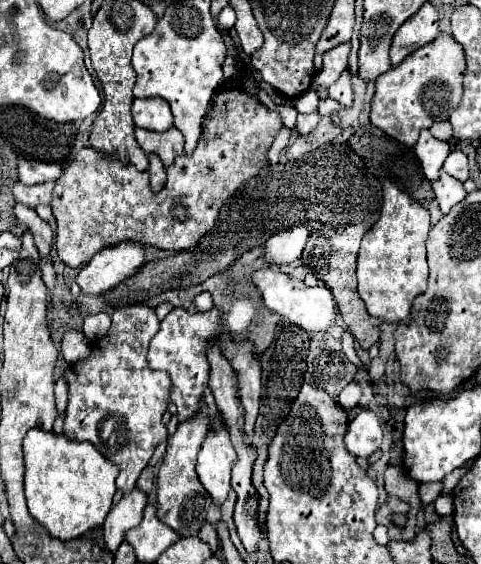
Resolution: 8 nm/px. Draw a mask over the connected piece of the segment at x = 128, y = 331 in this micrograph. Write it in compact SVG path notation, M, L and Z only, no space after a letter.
M130 305L130 307L116 309L112 313L110 331L102 339L94 341L90 357L86 361L72 363L66 369L70 395L68 395L68 407L66 407L66 419L64 419L64 433L72 437L72 431L76 431L78 439L86 439L94 443L96 449L108 461L118 465L120 475L116 479L116 489L122 491L122 495L134 489L136 479L140 477L148 459L154 455L154 447L168 437L166 427L162 423L162 413L166 411L166 403L170 397L170 377L162 371L148 369L148 363L146 363L148 343L156 335L158 327L160 327L160 321L156 319L152 307Z

